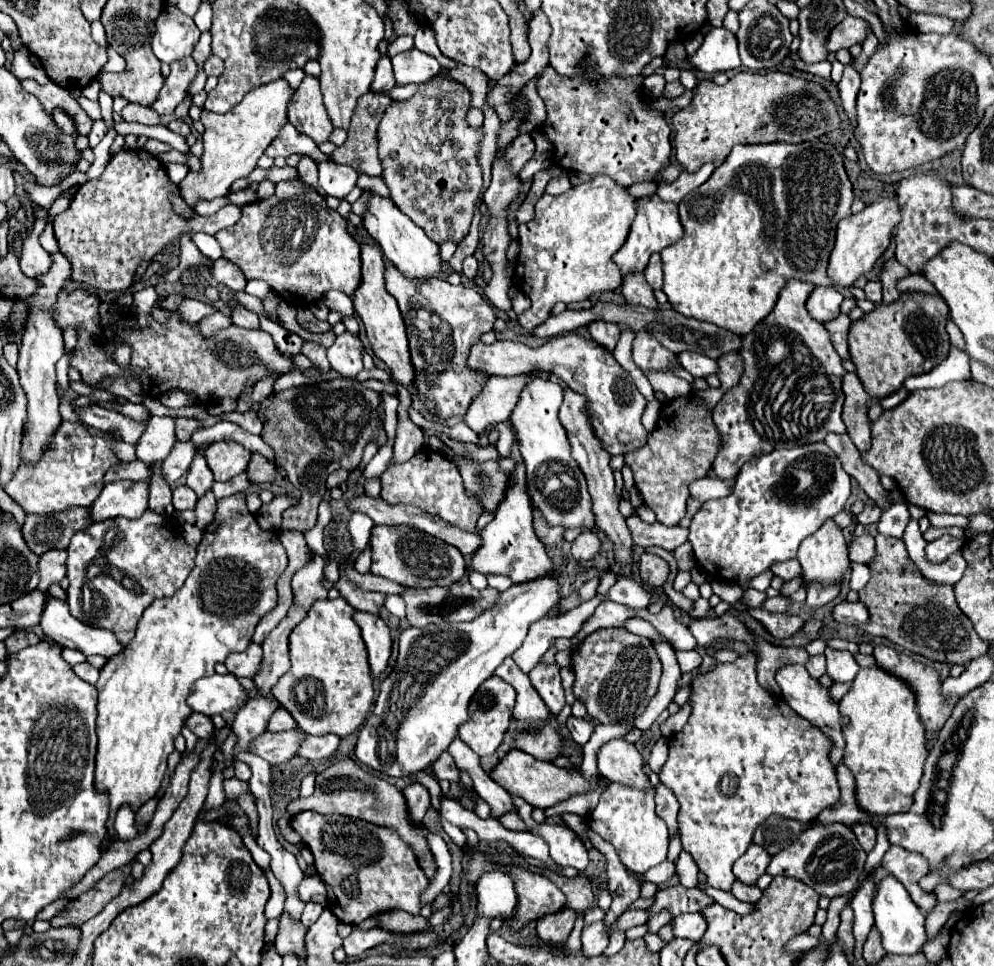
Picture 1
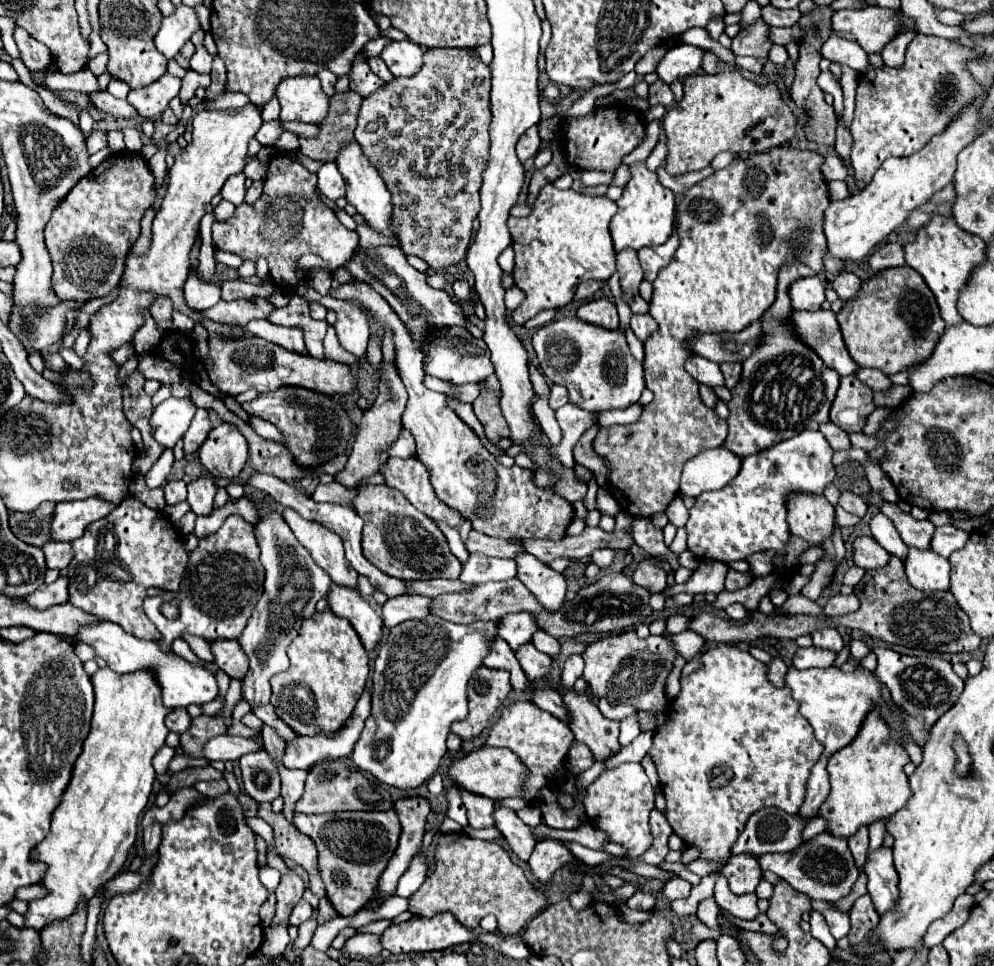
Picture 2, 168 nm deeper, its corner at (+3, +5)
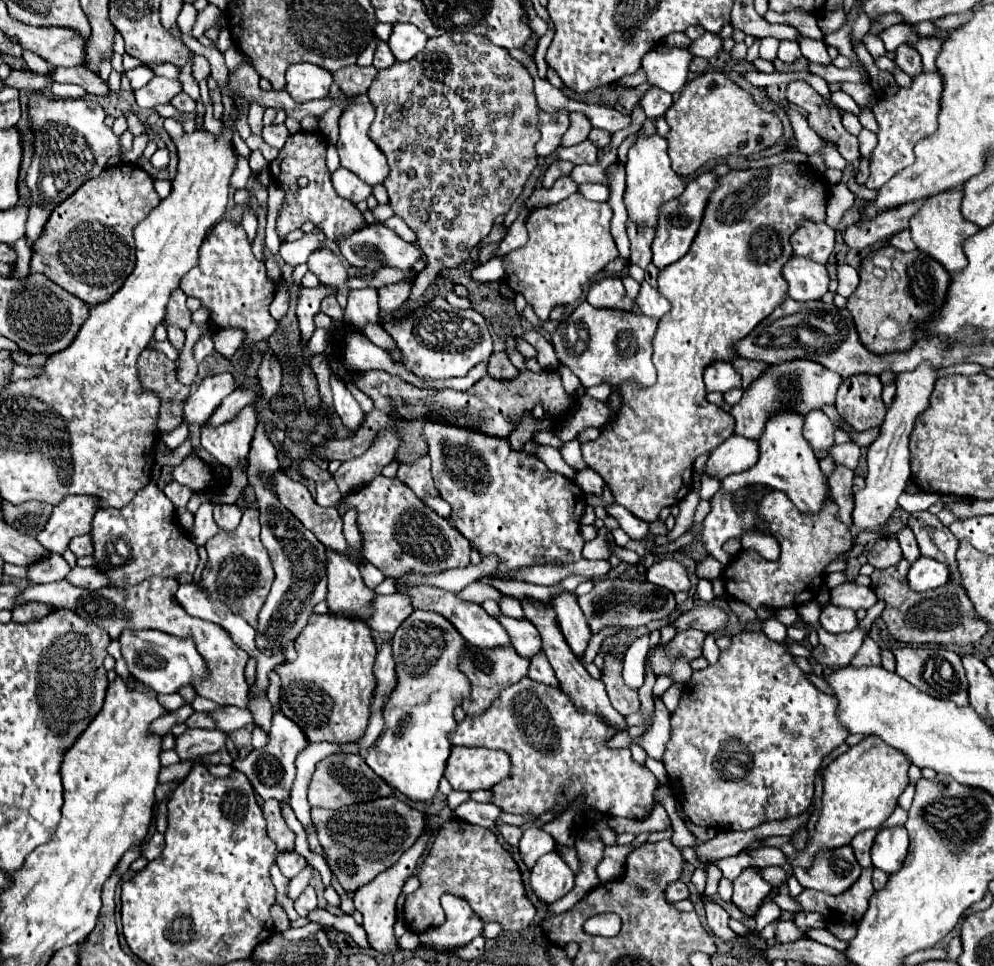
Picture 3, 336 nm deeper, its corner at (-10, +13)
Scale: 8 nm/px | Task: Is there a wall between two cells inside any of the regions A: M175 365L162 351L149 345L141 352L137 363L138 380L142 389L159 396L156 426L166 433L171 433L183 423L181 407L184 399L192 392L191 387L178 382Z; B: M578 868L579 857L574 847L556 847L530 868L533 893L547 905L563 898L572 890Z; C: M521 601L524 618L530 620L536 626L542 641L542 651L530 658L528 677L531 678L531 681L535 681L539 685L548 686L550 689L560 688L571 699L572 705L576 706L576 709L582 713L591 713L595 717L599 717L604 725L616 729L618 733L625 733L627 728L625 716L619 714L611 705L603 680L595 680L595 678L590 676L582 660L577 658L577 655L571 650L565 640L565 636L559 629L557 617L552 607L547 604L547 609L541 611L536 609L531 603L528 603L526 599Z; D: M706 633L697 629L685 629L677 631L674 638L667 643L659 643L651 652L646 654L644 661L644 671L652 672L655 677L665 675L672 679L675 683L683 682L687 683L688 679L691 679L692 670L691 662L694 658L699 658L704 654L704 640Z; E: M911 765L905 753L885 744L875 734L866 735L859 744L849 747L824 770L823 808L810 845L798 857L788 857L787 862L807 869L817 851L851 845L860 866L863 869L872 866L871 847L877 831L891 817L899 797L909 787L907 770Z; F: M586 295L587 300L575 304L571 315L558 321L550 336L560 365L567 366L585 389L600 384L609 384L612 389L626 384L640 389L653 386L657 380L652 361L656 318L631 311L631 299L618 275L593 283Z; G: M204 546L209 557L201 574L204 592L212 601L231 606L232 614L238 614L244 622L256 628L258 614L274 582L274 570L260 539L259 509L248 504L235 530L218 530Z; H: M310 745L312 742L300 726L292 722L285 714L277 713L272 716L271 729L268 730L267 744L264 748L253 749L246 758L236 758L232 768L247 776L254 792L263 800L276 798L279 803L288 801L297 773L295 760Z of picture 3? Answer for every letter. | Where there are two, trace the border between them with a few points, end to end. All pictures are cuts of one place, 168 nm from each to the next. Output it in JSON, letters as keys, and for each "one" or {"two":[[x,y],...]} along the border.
{"A":"one","B":{"two":[[556,848],[561,854],[562,859],[574,872]]},"C":{"two":[[542,650],[550,663],[554,675],[558,679],[559,687]]},"D":"one","E":{"two":[[876,831],[873,828],[866,829],[858,833],[850,841],[850,844]]},"F":{"two":[[585,301],[595,307],[609,307],[630,311]]},"G":"one","H":"one"}

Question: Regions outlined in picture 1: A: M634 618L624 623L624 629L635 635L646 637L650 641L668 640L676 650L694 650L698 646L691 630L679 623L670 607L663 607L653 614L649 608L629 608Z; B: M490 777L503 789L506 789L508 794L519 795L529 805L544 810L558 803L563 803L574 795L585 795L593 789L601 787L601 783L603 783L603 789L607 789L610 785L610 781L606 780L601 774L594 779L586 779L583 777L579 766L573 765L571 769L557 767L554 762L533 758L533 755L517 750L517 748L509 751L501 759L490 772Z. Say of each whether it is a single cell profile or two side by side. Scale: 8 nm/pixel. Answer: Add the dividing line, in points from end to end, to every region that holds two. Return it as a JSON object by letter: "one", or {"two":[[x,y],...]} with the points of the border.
{"A":{"two":[[635,617],[646,620],[666,639]]},"B":"one"}

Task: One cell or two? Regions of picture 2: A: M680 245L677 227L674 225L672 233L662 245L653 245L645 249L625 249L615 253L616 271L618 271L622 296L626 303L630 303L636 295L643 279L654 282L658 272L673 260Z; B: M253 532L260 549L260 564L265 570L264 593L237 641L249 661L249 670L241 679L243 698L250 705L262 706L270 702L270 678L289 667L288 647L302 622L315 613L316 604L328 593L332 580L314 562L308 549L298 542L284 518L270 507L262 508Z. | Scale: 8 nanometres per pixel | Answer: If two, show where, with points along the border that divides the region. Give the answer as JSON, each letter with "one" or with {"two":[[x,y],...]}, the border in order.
{"A":{"two":[[637,251],[636,255],[644,278]]},"B":"one"}

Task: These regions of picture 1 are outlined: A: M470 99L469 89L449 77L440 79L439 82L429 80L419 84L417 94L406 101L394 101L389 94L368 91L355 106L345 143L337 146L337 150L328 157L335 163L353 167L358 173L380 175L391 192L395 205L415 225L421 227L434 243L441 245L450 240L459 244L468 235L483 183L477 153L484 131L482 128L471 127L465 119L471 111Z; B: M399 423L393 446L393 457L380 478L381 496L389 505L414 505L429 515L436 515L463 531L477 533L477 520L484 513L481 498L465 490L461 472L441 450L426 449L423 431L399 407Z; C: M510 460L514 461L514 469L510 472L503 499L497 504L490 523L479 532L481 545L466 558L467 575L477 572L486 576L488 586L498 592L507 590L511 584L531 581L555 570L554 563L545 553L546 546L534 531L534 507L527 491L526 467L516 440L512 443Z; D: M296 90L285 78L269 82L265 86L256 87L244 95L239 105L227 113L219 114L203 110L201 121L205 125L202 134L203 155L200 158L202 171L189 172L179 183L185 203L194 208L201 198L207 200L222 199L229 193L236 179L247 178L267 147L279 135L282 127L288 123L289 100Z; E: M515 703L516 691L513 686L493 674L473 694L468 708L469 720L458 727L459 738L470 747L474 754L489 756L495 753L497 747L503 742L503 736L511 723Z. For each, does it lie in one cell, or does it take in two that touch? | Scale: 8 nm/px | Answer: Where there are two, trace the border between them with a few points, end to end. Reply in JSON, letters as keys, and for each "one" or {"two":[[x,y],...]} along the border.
{"A":{"two":[[395,102],[384,111],[376,129],[377,154],[381,161],[381,175]]},"B":{"two":[[425,449],[418,449],[408,459],[395,461],[390,464]]},"C":{"two":[[487,577],[493,574],[503,574],[509,577],[512,583]]},"D":"one","E":"one"}

